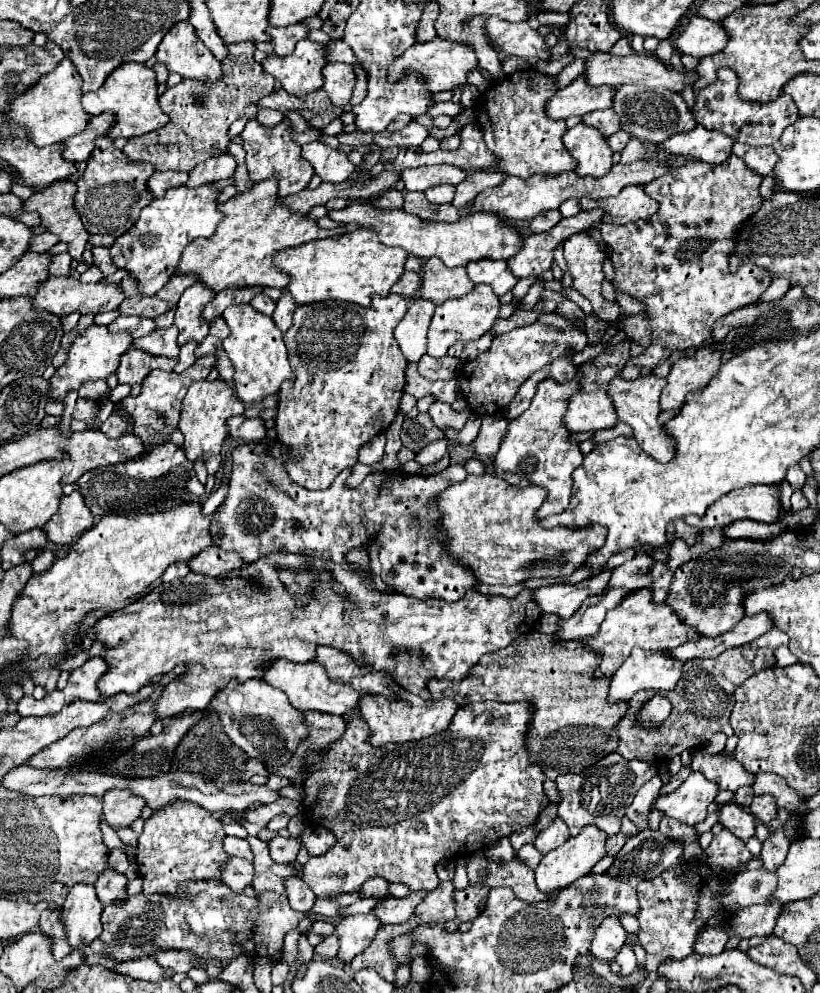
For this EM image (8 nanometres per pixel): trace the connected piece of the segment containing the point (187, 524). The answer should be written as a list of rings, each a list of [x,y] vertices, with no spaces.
[[[196,501],[152,515],[102,517],[100,523],[86,529],[70,545],[66,557],[58,559],[48,571],[32,573],[12,605],[6,635],[28,643],[28,659],[64,653],[64,643],[76,641],[86,613],[140,597],[170,563],[188,563],[204,547],[212,545],[210,521],[212,515],[204,517]]]

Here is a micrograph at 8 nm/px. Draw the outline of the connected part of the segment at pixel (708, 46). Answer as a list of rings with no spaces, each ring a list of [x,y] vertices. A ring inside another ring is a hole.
[[[698,15],[688,17],[688,25],[680,31],[680,35],[674,41],[674,47],[680,55],[692,55],[692,57],[708,57],[714,53],[720,53],[726,45],[726,33],[724,29],[710,21],[702,19]]]

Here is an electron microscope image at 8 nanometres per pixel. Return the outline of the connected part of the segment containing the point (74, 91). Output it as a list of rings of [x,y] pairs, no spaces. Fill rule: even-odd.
[[[64,59],[54,71],[42,75],[42,79],[34,83],[34,87],[28,87],[22,95],[12,97],[6,111],[2,111],[2,117],[6,119],[6,123],[22,127],[30,143],[34,143],[36,147],[60,143],[66,137],[82,131],[90,121],[90,115],[80,105],[80,87],[82,79],[78,77],[78,71],[74,69],[70,59]]]

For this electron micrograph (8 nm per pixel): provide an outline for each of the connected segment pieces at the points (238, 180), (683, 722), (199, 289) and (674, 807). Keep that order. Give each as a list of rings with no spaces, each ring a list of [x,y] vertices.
[[[244,165],[236,167],[236,173],[234,173],[234,187],[236,187],[236,191],[240,191],[240,193],[252,187],[252,181],[250,181],[250,179],[248,179],[248,183],[246,183],[246,167],[244,167]]]
[[[768,631],[766,635],[724,651],[716,659],[692,659],[686,661],[682,667],[682,679],[676,683],[672,691],[664,691],[662,695],[672,703],[672,713],[662,723],[658,731],[644,731],[634,727],[634,717],[638,709],[654,695],[654,691],[640,691],[628,701],[628,711],[626,715],[618,721],[616,733],[618,733],[618,753],[626,759],[640,759],[650,765],[664,765],[670,763],[672,757],[684,753],[684,751],[694,751],[704,747],[704,743],[718,731],[726,733],[728,737],[732,735],[730,727],[730,713],[734,705],[734,691],[740,683],[744,683],[748,677],[754,673],[760,673],[766,667],[772,667],[776,661],[774,649],[782,643],[788,641],[788,635],[782,631]]]
[[[194,283],[182,293],[176,307],[174,325],[178,327],[180,333],[184,333],[184,343],[186,341],[198,343],[208,335],[208,323],[202,319],[200,313],[212,297],[214,297],[214,291],[210,291],[202,283]]]
[[[690,773],[690,777],[672,793],[658,795],[654,801],[656,811],[666,817],[672,817],[686,825],[696,825],[704,821],[708,803],[714,801],[718,785],[708,781],[702,773]]]

